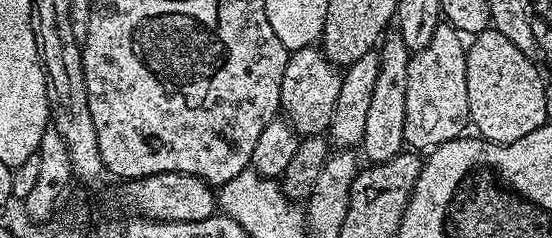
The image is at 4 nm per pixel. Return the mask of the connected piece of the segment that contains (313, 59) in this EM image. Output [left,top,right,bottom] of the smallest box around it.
[280,46,341,136]

